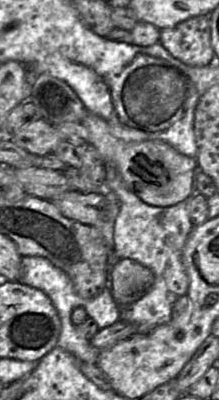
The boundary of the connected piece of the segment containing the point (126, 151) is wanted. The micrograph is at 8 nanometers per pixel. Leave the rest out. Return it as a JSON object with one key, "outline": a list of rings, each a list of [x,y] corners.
{"outline":[[[88,113],[81,122],[89,133],[89,144],[95,147],[105,162],[113,163],[119,170],[126,188],[144,203],[156,207],[173,206],[187,199],[193,192],[196,160],[175,150],[171,145],[160,140],[125,142],[112,134],[109,124],[101,117]]]}

